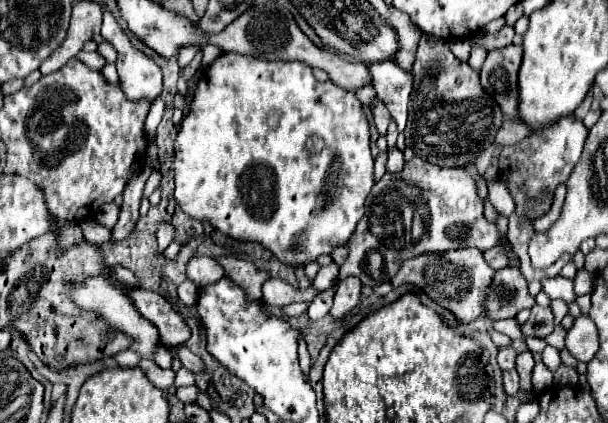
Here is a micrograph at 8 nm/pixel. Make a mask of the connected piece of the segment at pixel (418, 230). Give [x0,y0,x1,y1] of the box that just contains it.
[338,156,518,286]

